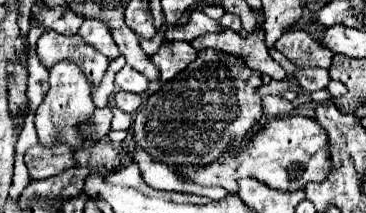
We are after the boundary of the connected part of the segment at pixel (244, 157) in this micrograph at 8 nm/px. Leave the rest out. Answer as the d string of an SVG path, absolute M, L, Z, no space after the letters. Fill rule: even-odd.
M280 116L268 120L260 132L256 132L246 144L240 146L238 154L222 154L214 164L204 168L178 168L186 180L198 182L202 186L222 186L228 192L236 192L238 178L258 178L270 188L278 190L298 190L306 182L322 182L332 172L332 152L328 134L324 128L306 116Z

